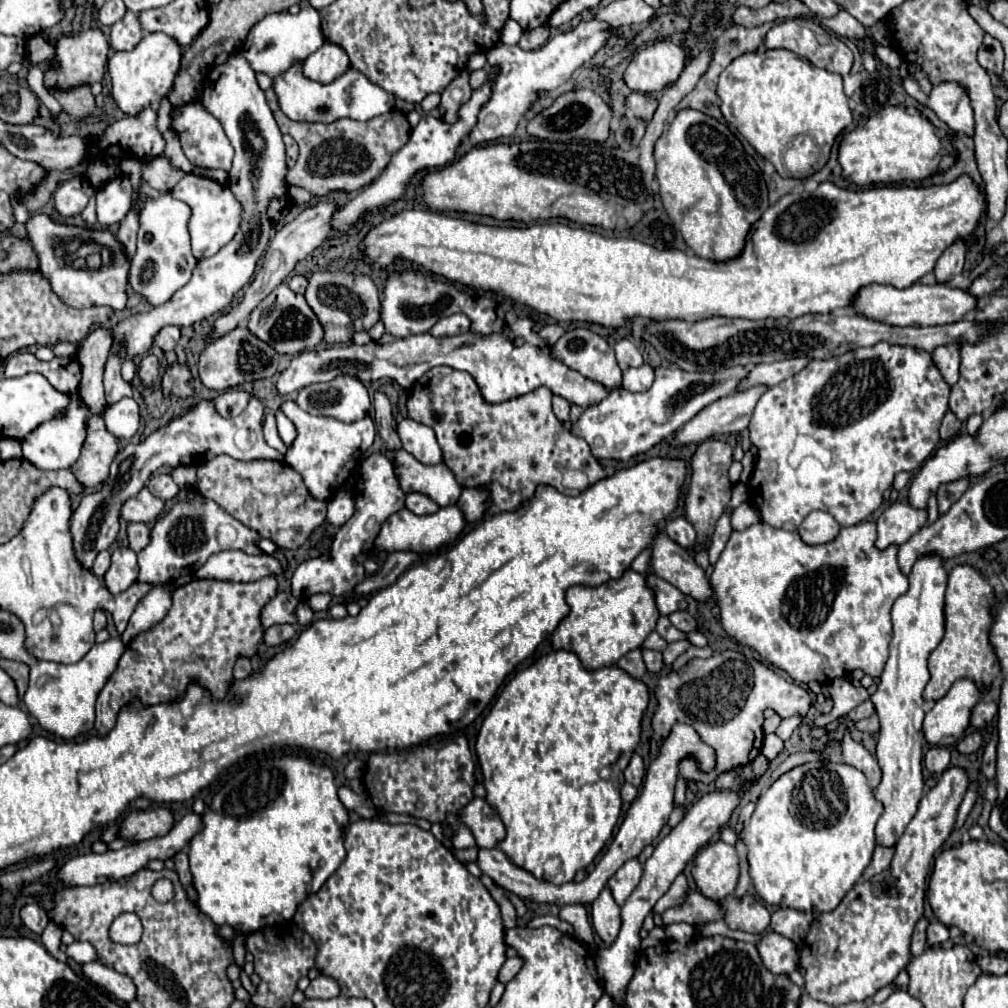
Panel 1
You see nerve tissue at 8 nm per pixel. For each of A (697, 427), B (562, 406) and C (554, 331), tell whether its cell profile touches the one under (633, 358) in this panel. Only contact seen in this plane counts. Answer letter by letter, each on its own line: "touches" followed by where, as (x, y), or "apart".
A: apart
B: apart
C: apart

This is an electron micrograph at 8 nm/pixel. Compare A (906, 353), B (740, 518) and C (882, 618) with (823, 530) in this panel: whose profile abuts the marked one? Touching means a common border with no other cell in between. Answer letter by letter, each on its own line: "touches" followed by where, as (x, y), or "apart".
A: touches (822, 510)
B: apart
C: touches (817, 544)

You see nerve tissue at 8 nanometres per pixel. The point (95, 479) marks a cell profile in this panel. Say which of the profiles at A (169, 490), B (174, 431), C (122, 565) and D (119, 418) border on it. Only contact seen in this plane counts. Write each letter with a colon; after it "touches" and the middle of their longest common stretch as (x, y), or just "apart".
A: apart
B: touches (108, 473)
C: apart
D: touches (109, 430)

